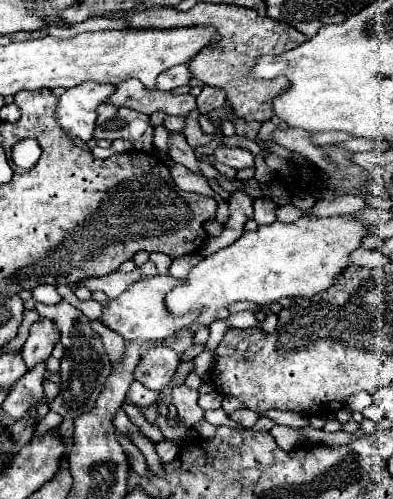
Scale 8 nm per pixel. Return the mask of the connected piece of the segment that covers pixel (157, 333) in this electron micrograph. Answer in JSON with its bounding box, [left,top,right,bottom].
[101,275,197,341]

